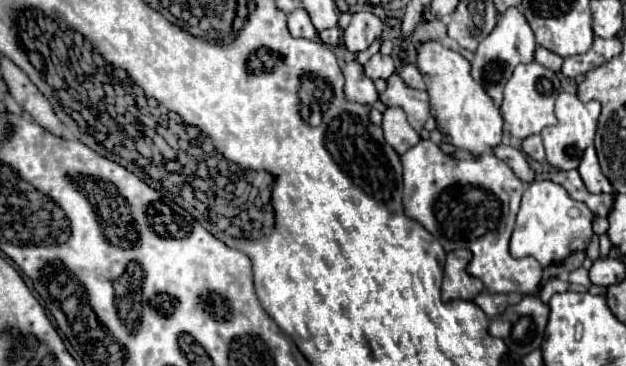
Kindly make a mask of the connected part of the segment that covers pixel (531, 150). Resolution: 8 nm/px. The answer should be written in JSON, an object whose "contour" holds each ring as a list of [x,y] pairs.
{"contour":[[[533,134],[533,136],[525,138],[523,144],[521,144],[521,148],[533,160],[537,160],[537,162],[543,162],[545,160],[545,148],[543,148],[543,140],[541,140],[539,134]]]}

